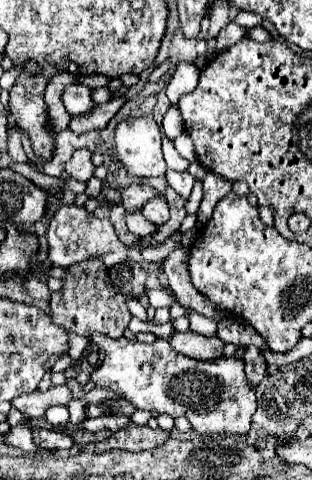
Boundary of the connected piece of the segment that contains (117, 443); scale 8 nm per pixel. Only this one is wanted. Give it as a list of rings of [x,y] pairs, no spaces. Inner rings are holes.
[[[132,420],[116,430],[108,440],[102,440],[102,442],[96,442],[96,448],[94,452],[100,454],[100,452],[110,452],[110,450],[130,450],[130,452],[142,452],[142,450],[148,450],[148,448],[156,448],[156,446],[162,446],[166,440],[170,438],[170,432],[164,432],[160,428],[152,430],[148,426],[138,426],[134,424]]]

